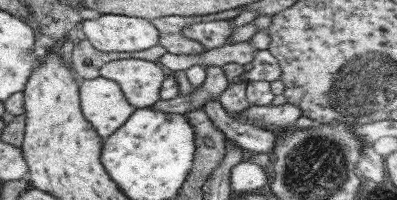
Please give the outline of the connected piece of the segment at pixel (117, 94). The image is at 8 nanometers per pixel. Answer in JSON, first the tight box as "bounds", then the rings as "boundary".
{"bounds":[78,77,134,139],"boundary":[[[97,77],[93,80],[79,81],[78,97],[82,117],[94,127],[97,135],[102,139],[109,137],[120,125],[125,124],[134,111],[122,95],[119,85],[109,79]]]}

